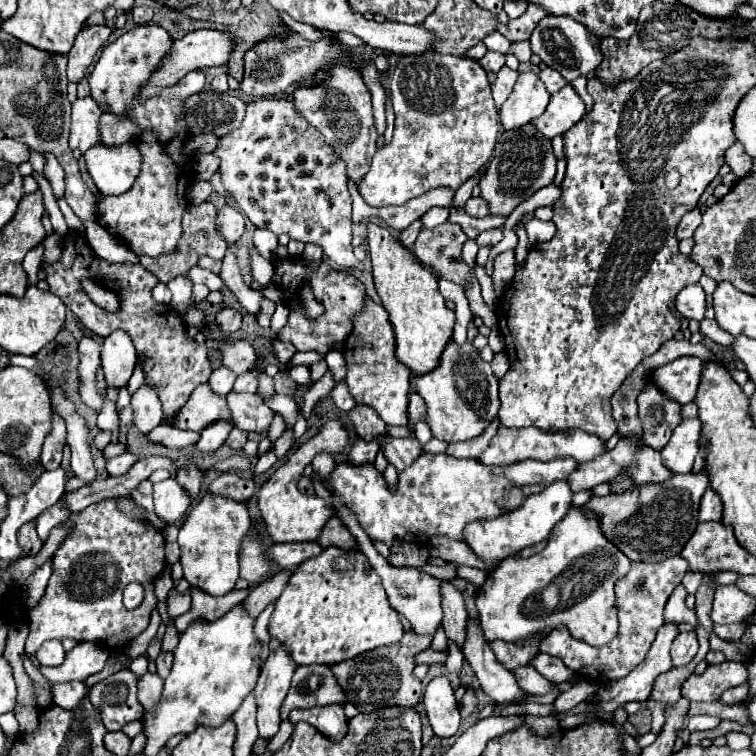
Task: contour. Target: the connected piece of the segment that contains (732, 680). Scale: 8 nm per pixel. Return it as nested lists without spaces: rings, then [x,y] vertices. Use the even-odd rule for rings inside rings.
[[[722,662],[708,666],[704,674],[692,674],[682,682],[682,696],[696,702],[714,702],[724,690],[746,682],[748,670],[744,662]]]

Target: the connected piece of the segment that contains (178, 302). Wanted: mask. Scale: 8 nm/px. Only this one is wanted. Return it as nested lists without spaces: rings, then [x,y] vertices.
[[[178,276],[174,280],[168,282],[168,288],[172,292],[172,306],[180,312],[184,306],[190,304],[190,296],[192,296],[192,282],[186,276]]]

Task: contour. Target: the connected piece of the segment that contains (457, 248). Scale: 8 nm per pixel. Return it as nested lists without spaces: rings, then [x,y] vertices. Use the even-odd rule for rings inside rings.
[[[444,222],[436,228],[422,228],[416,244],[414,254],[422,264],[436,268],[442,278],[454,280],[456,284],[464,286],[464,280],[470,272],[466,262],[462,262],[460,252],[466,242],[466,234],[458,224]]]

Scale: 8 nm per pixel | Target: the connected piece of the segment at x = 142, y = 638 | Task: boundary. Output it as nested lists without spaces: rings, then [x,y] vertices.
[[[154,610],[152,616],[150,616],[148,628],[146,628],[142,634],[138,634],[138,636],[128,644],[128,656],[130,656],[130,658],[138,658],[138,656],[146,654],[146,648],[148,648],[150,640],[156,636],[160,622],[162,622],[162,620],[160,620],[160,614],[158,614],[158,610]]]

